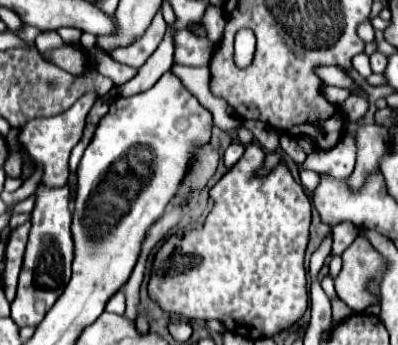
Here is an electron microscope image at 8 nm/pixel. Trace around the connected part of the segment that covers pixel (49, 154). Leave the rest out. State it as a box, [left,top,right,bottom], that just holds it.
[20,93,96,187]

